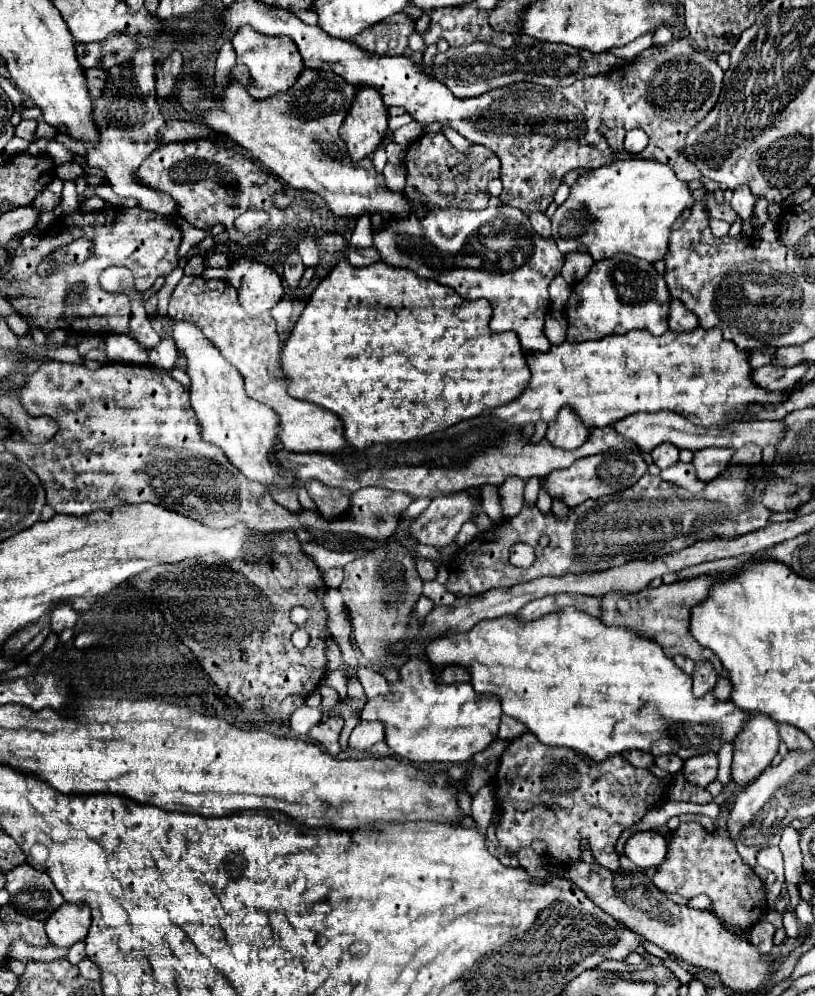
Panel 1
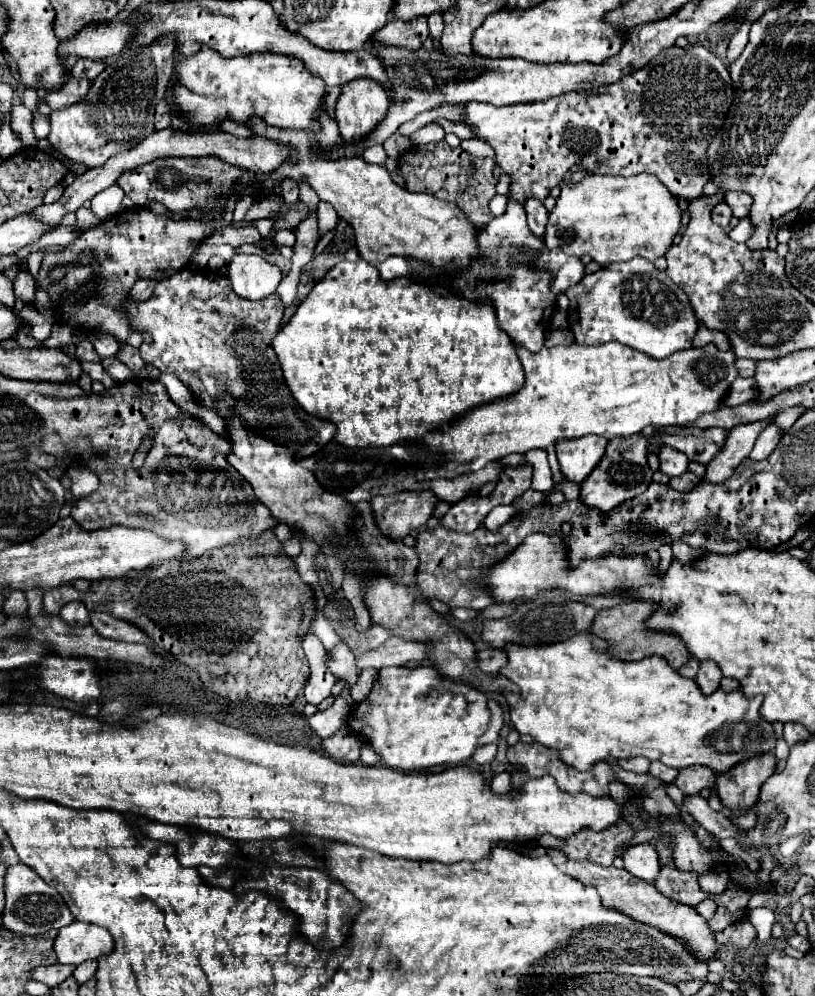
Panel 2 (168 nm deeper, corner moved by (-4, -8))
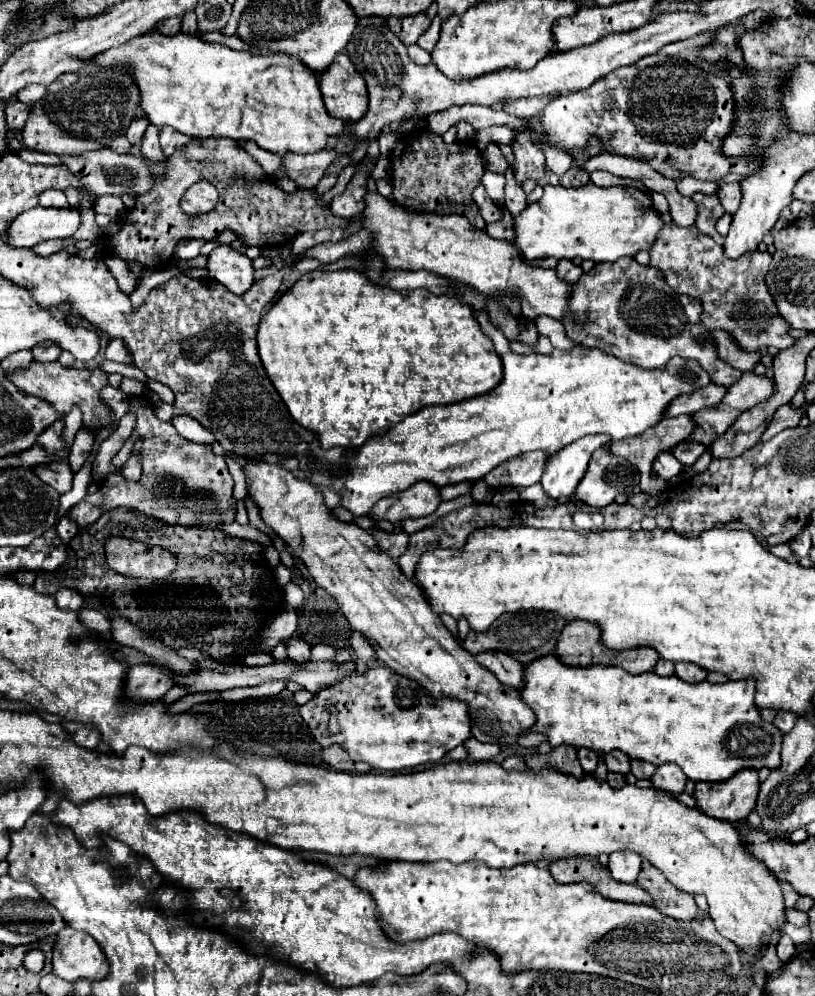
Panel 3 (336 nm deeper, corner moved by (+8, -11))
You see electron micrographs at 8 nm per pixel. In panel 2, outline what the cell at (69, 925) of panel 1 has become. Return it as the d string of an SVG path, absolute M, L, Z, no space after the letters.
M79 923L63 927L55 939L55 953L59 963L79 965L87 959L99 959L113 951L113 937L107 929L93 923Z

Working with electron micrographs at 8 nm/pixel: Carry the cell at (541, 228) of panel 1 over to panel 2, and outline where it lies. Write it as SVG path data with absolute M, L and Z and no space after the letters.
M527 201L527 203L525 203L525 211L527 211L529 229L531 229L539 239L543 239L545 227L547 227L547 221L549 221L547 209L543 207L541 201Z

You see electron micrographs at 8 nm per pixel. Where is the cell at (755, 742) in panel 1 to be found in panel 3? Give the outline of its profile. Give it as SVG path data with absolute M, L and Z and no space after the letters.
M747 768L725 782L697 782L693 798L703 814L727 822L739 822L755 808L757 792L757 770Z

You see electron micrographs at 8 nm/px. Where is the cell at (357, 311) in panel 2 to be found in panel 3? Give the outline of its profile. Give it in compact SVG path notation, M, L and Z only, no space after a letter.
M315 270L315 272L309 272L309 274L301 276L271 306L271 310L261 318L259 330L257 330L257 350L259 350L261 364L263 364L269 380L273 382L275 390L283 398L291 418L297 424L301 424L303 428L307 428L313 434L317 434L317 438L319 438L323 448L333 448L333 446L357 448L357 446L365 444L365 440L369 440L373 436L383 436L389 428L399 424L405 416L421 410L423 406L453 404L453 402L461 402L465 398L481 396L481 394L493 390L495 384L499 384L501 376L503 376L501 358L497 356L497 352L493 348L493 342L483 334L477 318L473 316L473 310L467 304L459 304L457 298L435 296L433 292L429 292L425 288L393 290L389 286L377 286L377 284L365 280L365 276L361 272L357 272L357 270L337 270L337 272L319 272L319 270Z

